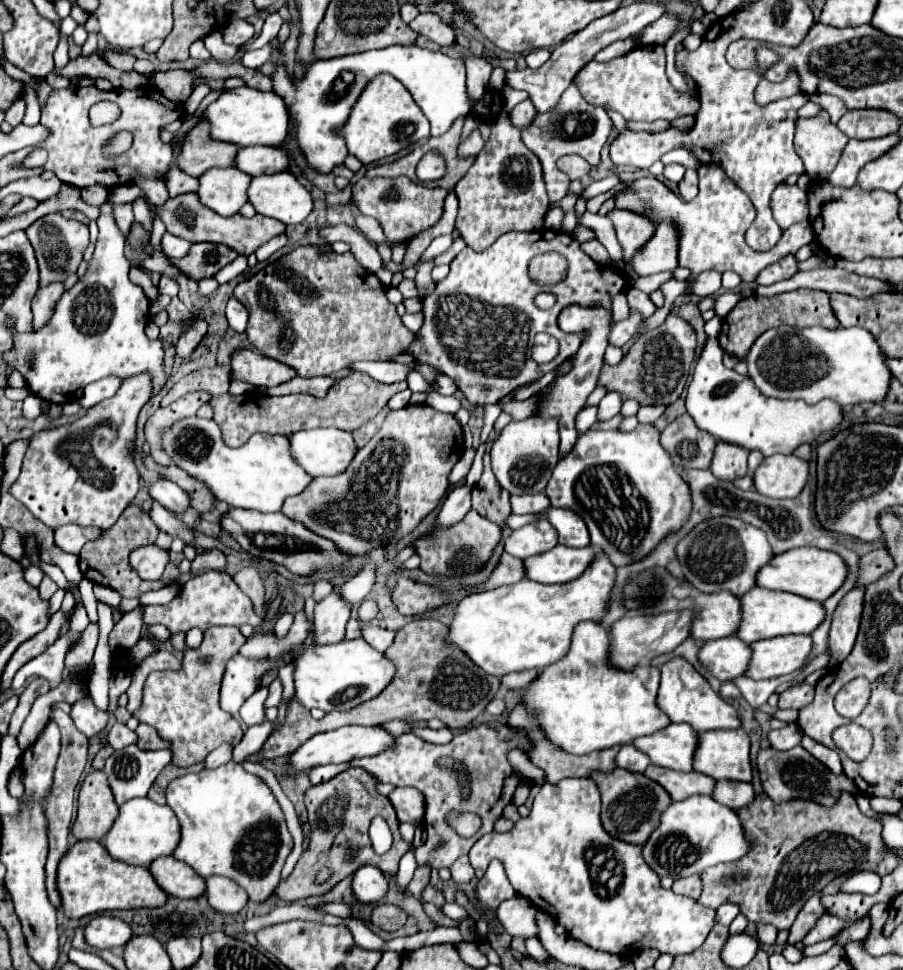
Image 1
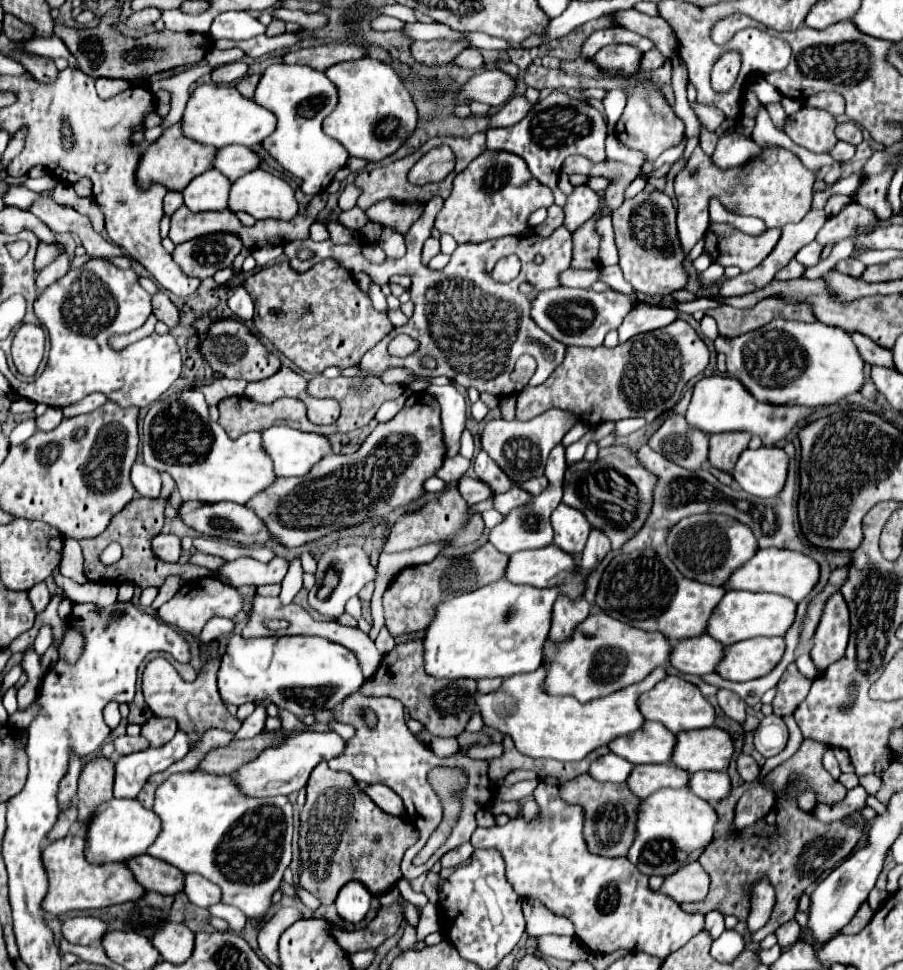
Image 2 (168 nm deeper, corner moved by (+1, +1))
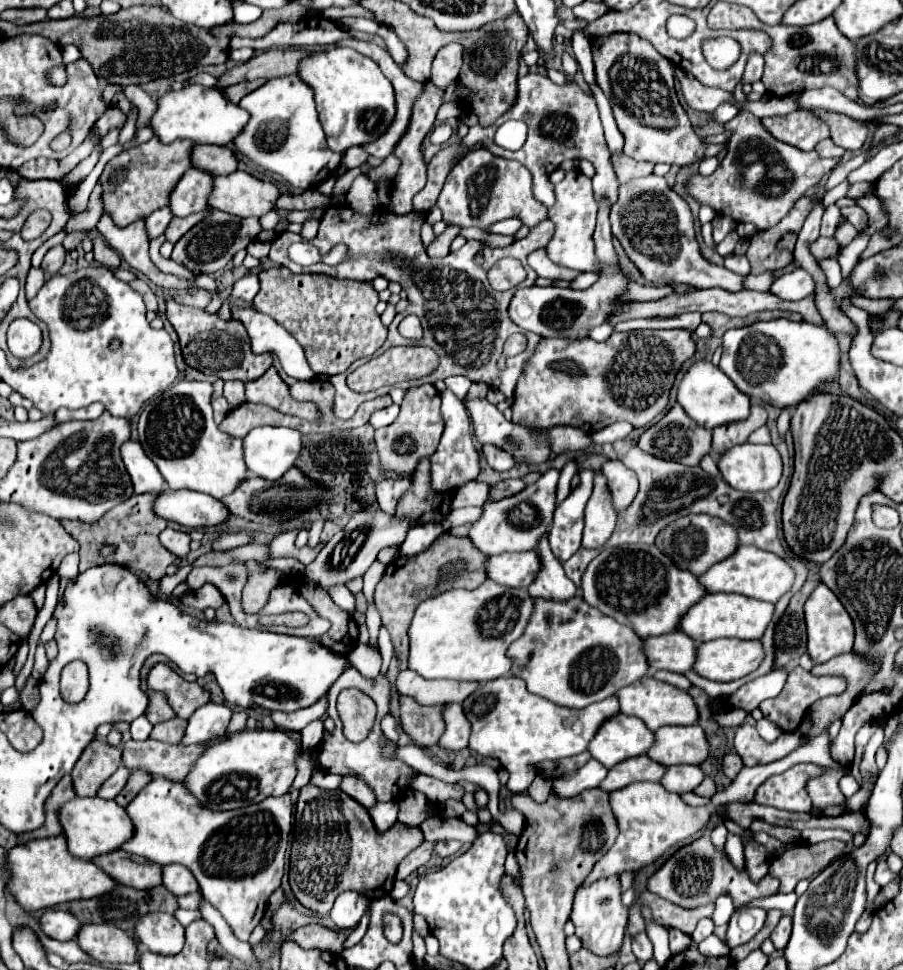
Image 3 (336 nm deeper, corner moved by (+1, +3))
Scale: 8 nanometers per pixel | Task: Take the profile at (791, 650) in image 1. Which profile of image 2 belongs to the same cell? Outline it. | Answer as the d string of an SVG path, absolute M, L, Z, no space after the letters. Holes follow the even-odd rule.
M761 637L733 643L723 649L723 659L715 673L729 681L751 681L767 675L781 659L785 649L783 637Z

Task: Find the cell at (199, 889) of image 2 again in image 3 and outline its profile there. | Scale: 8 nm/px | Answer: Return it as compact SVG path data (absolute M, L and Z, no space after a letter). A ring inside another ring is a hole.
M167 865L167 867L163 867L163 885L169 891L173 891L175 895L189 895L189 893L199 891L197 879L183 865Z

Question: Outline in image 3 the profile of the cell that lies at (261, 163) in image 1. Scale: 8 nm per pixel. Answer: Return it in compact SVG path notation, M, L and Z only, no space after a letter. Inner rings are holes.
M195 145L191 161L193 167L207 171L213 177L229 175L239 167L237 155L229 147L219 147L219 145Z

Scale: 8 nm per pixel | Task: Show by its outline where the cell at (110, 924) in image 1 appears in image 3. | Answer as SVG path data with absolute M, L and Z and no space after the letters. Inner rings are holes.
M47 911L41 917L41 929L57 941L71 941L77 937L81 921L77 921L77 917L67 911Z

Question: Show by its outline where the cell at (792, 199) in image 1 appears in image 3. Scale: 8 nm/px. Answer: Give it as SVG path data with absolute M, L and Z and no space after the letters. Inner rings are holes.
M739 111L724 128L733 131L725 159L711 175L701 175L699 171L691 173L685 189L699 205L709 205L713 211L723 213L737 223L753 223L759 229L771 229L785 213L789 213L789 209L793 209L799 197L817 187L839 163L839 159L823 159L817 151L801 151L773 139L773 135L761 127L761 119L745 111ZM767 151L777 157L779 163L769 163L769 157L765 157Z

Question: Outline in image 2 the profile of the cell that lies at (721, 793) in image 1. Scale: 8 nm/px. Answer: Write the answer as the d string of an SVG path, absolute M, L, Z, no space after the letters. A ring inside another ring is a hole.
M697 771L689 777L687 789L701 799L709 803L717 803L731 791L731 783L727 773L715 773L715 771Z

